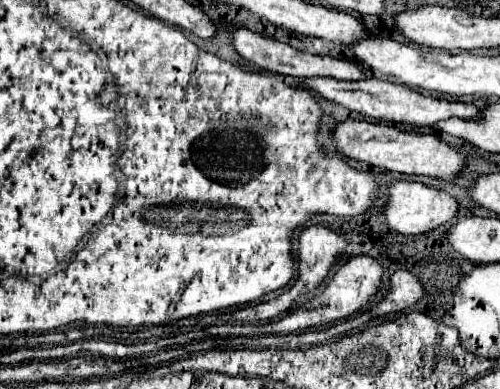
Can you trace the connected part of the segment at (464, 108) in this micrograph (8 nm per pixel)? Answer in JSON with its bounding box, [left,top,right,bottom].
[299,77,479,125]

